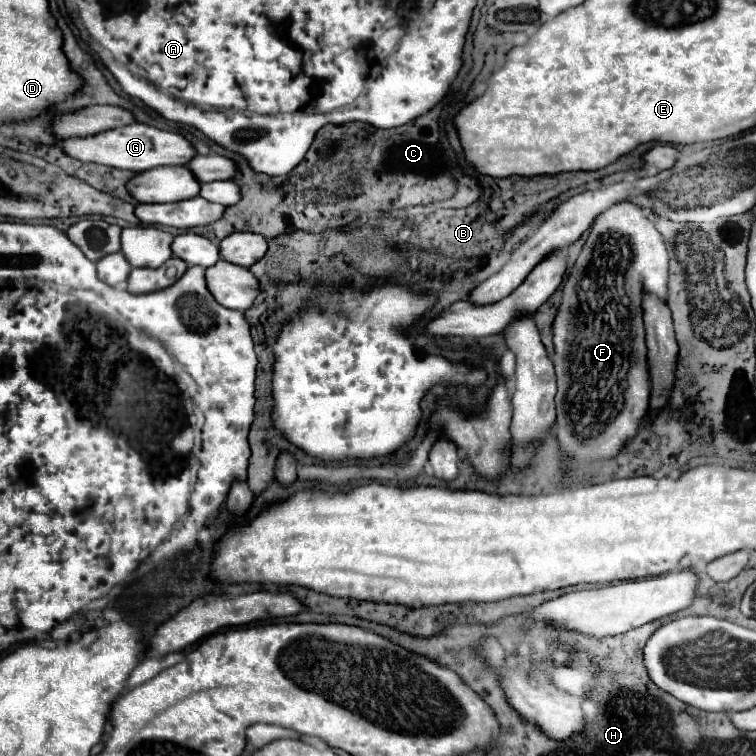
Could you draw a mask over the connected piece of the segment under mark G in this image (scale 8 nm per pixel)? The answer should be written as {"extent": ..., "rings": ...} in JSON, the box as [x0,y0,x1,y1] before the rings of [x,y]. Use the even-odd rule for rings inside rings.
{"extent":[60,122,196,172],"rings":[[[134,122],[124,128],[108,130],[98,136],[88,136],[88,138],[68,138],[60,140],[62,150],[78,158],[82,162],[96,162],[120,170],[132,170],[132,172],[146,172],[158,166],[178,166],[178,164],[188,164],[196,156],[196,148],[178,132],[166,132],[148,124]]]}

